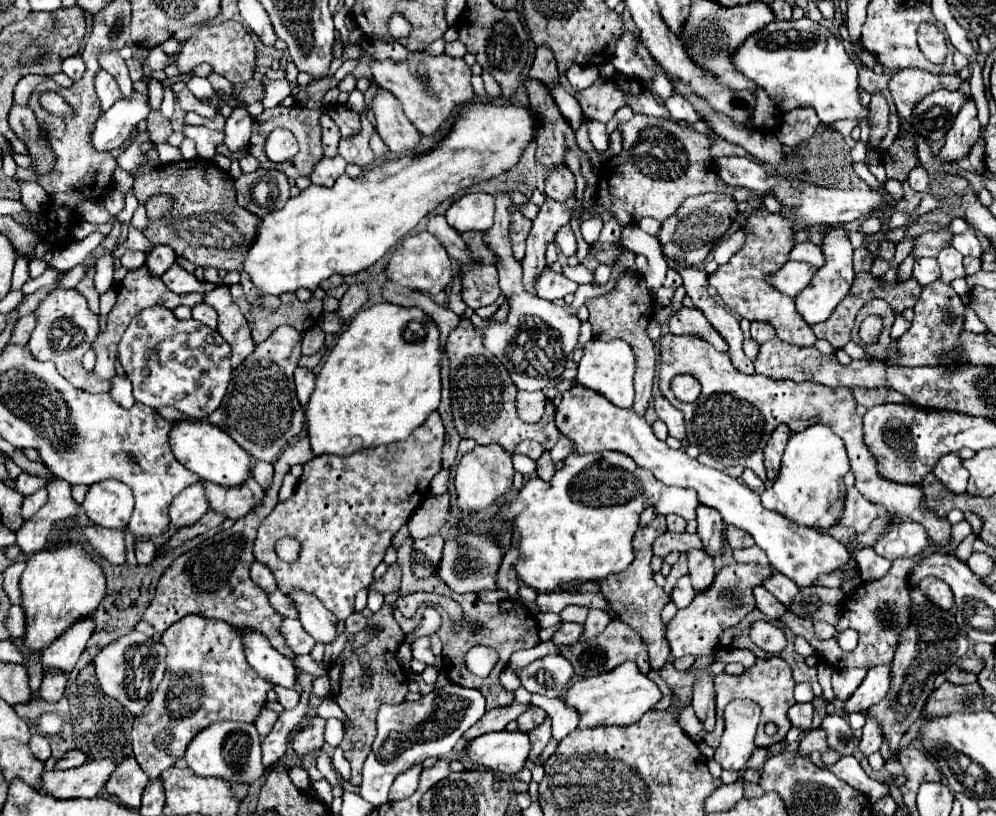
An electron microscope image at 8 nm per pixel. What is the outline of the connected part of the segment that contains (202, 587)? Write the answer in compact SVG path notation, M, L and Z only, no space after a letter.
M306 437L300 439L296 445L286 447L274 463L274 483L266 491L264 501L258 507L254 507L246 517L238 519L238 523L234 523L228 531L220 531L214 537L202 541L198 547L180 555L160 577L154 599L150 601L150 607L144 611L142 621L150 623L156 633L164 633L170 625L174 625L176 621L180 621L186 615L202 615L202 617L210 617L210 619L222 619L236 627L252 629L252 631L266 635L270 645L276 651L294 659L286 641L278 633L282 617L270 607L268 595L262 589L258 589L258 585L254 585L254 581L250 579L250 563L254 561L252 547L254 547L254 539L256 539L256 529L266 519L266 515L270 515L270 511L276 507L278 489L282 485L284 475L290 471L292 465L296 465L296 463L304 465L312 457L314 455L310 451L310 443Z

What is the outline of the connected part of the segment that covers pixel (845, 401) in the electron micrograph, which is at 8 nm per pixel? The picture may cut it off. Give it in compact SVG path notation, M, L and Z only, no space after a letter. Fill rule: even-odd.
M664 335L660 341L660 369L658 369L658 379L660 379L660 391L662 395L680 411L684 411L684 421L686 421L686 437L690 445L696 445L702 453L714 457L718 463L722 463L724 467L732 467L732 465L742 465L742 467L750 467L762 481L766 481L766 469L764 466L764 447L770 439L770 433L774 431L774 427L778 427L780 423L786 423L794 433L804 431L806 425L828 425L832 427L832 431L844 441L848 457L850 457L850 467L852 473L856 475L856 489L872 503L882 505L890 515L898 517L900 521L918 521L920 525L924 525L928 539L934 547L948 547L952 541L952 525L948 519L942 519L940 515L934 515L934 511L922 511L922 485L914 487L914 485L904 485L904 483L890 483L890 479L882 479L882 475L878 473L878 461L874 459L874 453L864 445L862 439L862 417L856 415L856 401L852 397L852 391L848 387L826 387L820 383L792 383L790 379L782 381L782 379L770 379L766 375L742 375L742 371L738 371L728 353L720 353L714 347L710 347L710 343L694 337L694 335ZM678 373L688 373L692 377L696 377L702 385L702 393L694 403L682 403L678 401L672 391L670 391L670 379L676 377Z

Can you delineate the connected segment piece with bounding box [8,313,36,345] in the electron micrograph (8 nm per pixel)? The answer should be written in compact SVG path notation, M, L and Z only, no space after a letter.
M30 313L30 315L18 319L16 325L14 325L14 331L12 331L12 337L10 337L8 343L26 345L28 339L30 339L30 333L32 333L32 329L34 329L34 325L36 325L36 315L34 315L34 313Z

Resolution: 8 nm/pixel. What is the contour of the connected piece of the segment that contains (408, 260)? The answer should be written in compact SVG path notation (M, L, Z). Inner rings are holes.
M428 231L424 233L416 233L404 239L404 243L394 251L388 267L386 267L386 275L390 281L408 287L408 289L416 289L424 295L438 295L440 291L444 291L452 277L452 261L446 253L446 249L438 243L438 239L434 235L430 235Z

